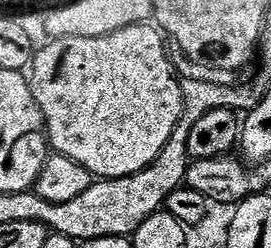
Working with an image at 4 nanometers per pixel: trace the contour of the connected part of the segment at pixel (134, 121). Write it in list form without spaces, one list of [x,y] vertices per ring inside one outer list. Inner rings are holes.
[[[149,22],[134,23],[130,27],[120,29],[116,33],[108,33],[100,37],[72,37],[71,39],[55,39],[47,42],[47,47],[39,55],[35,54],[32,59],[32,66],[28,71],[30,87],[34,90],[34,100],[36,105],[42,111],[42,119],[46,122],[46,138],[49,146],[55,152],[64,157],[68,157],[76,163],[82,165],[90,175],[103,179],[119,179],[135,175],[145,171],[152,161],[168,145],[172,133],[176,129],[177,122],[181,115],[181,87],[182,84],[176,78],[174,80],[174,71],[170,68],[170,59],[166,56],[167,40],[164,38],[161,30]]]

